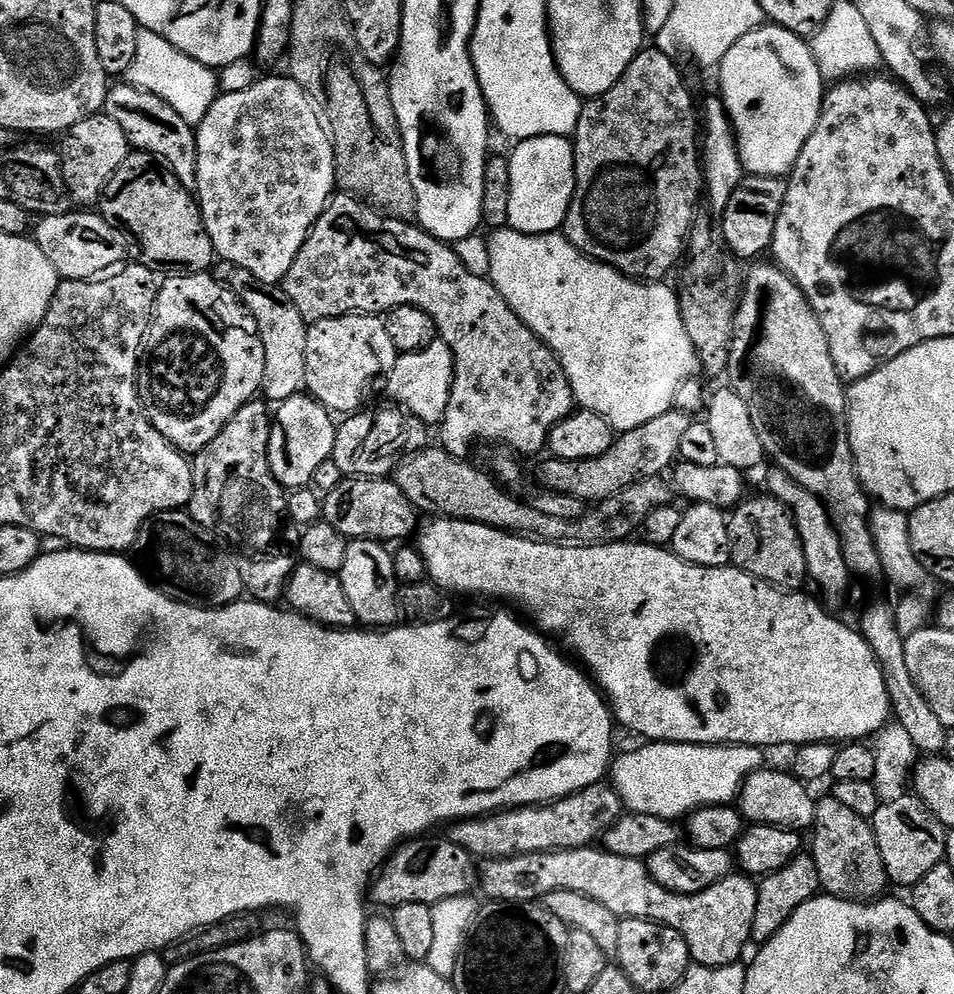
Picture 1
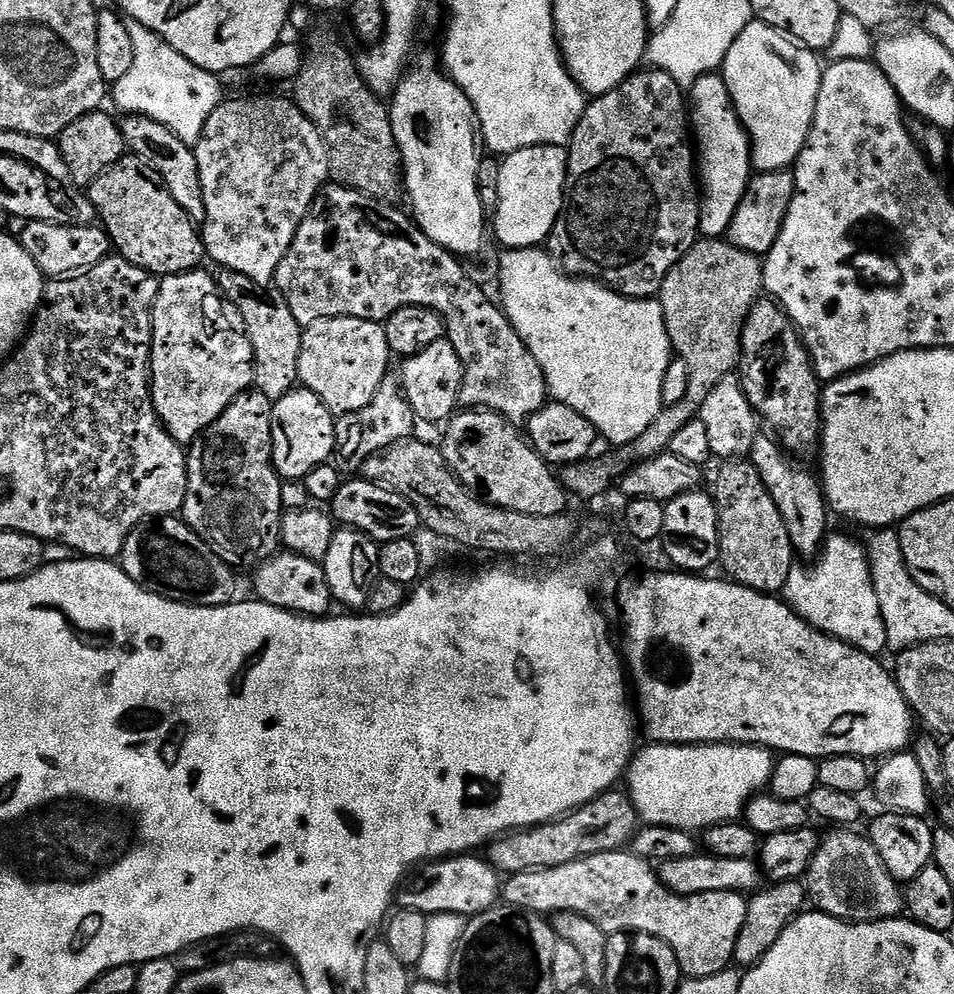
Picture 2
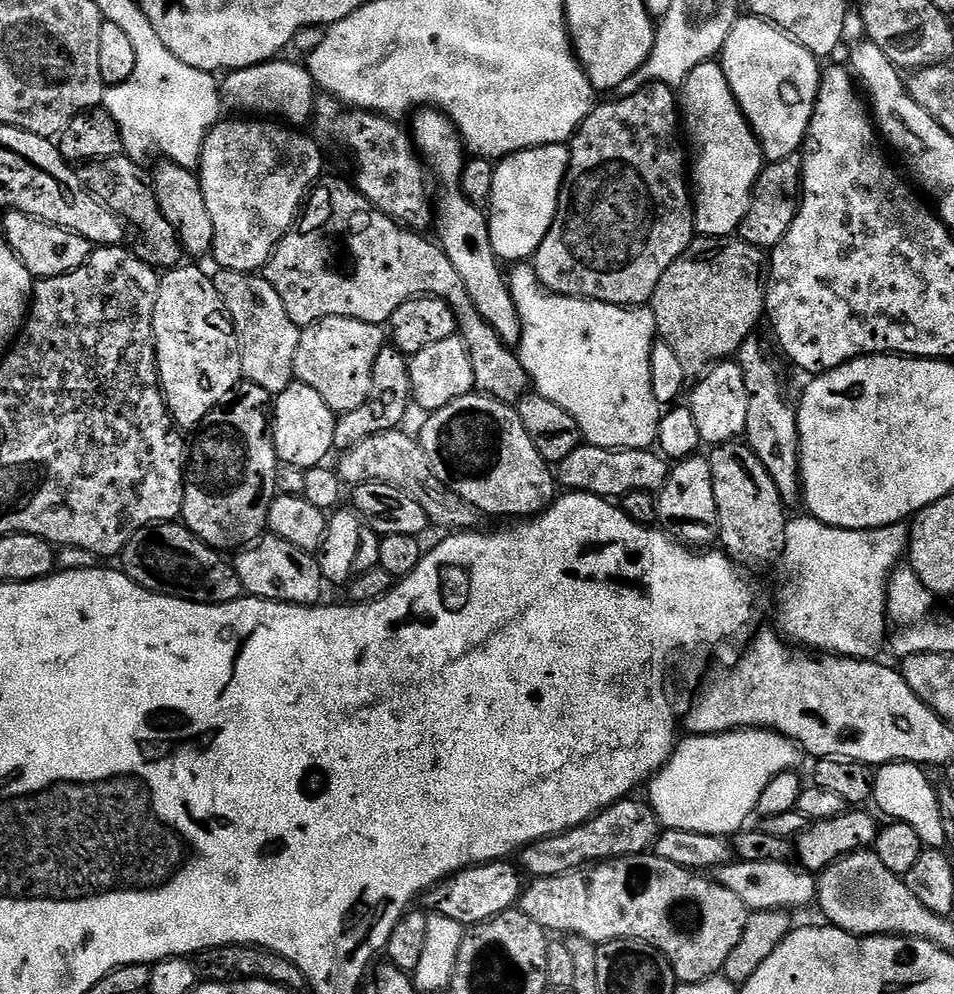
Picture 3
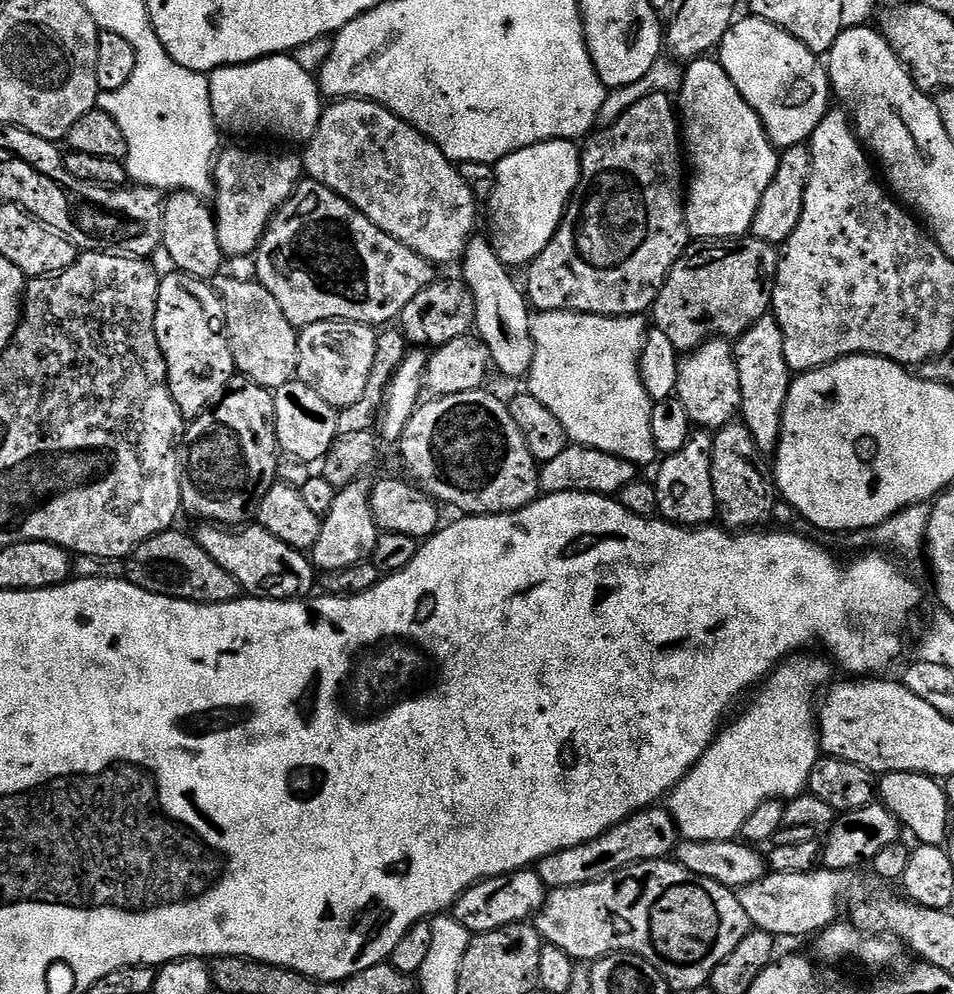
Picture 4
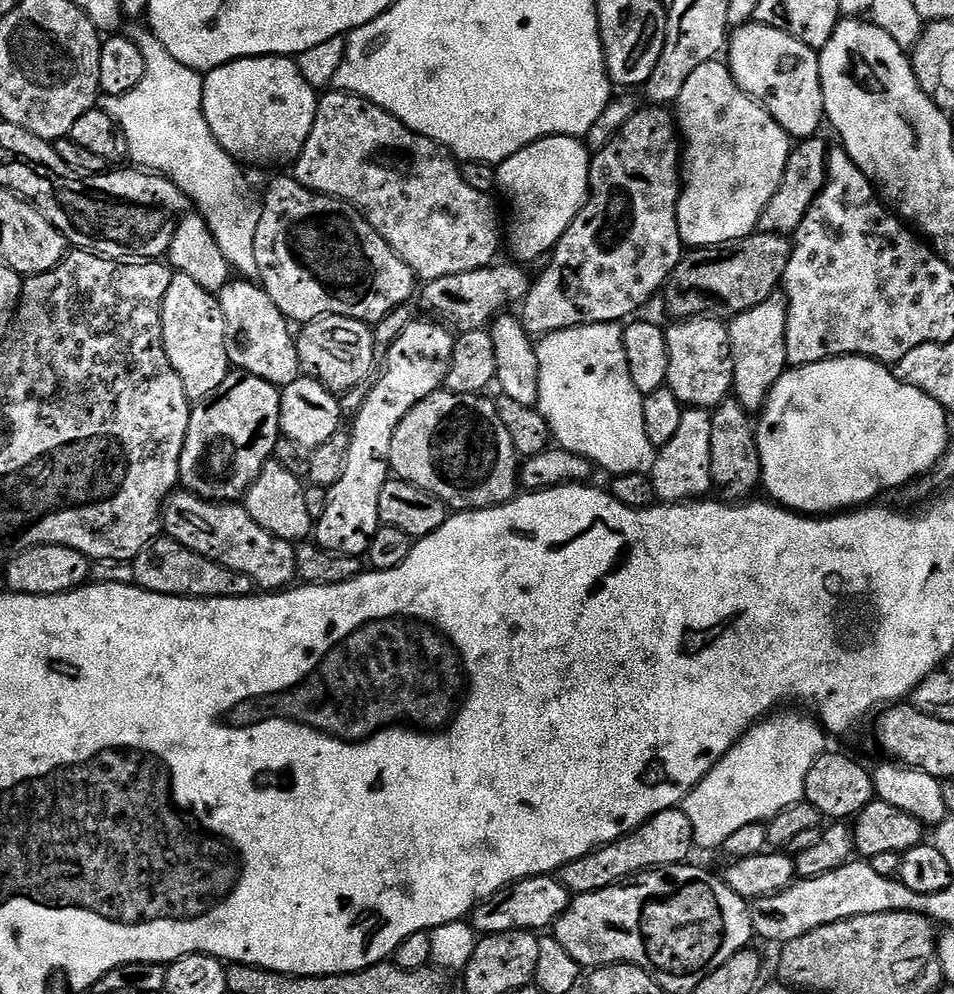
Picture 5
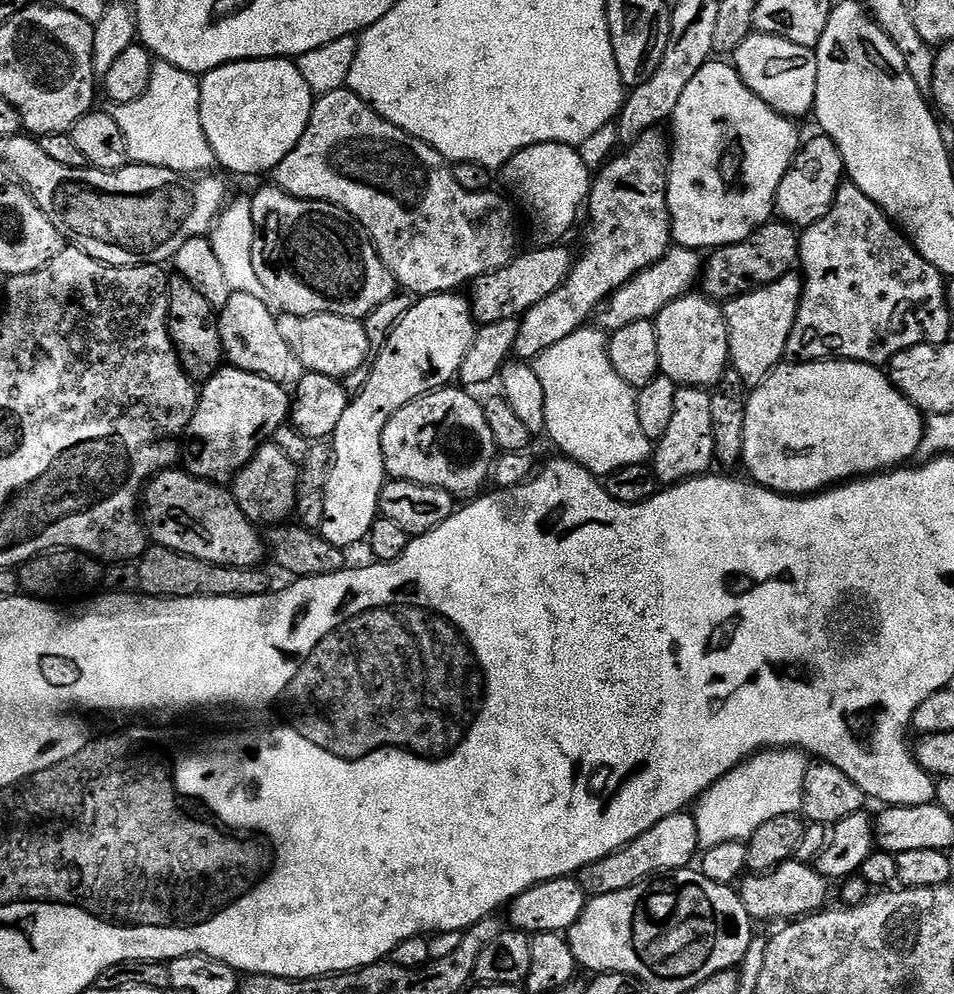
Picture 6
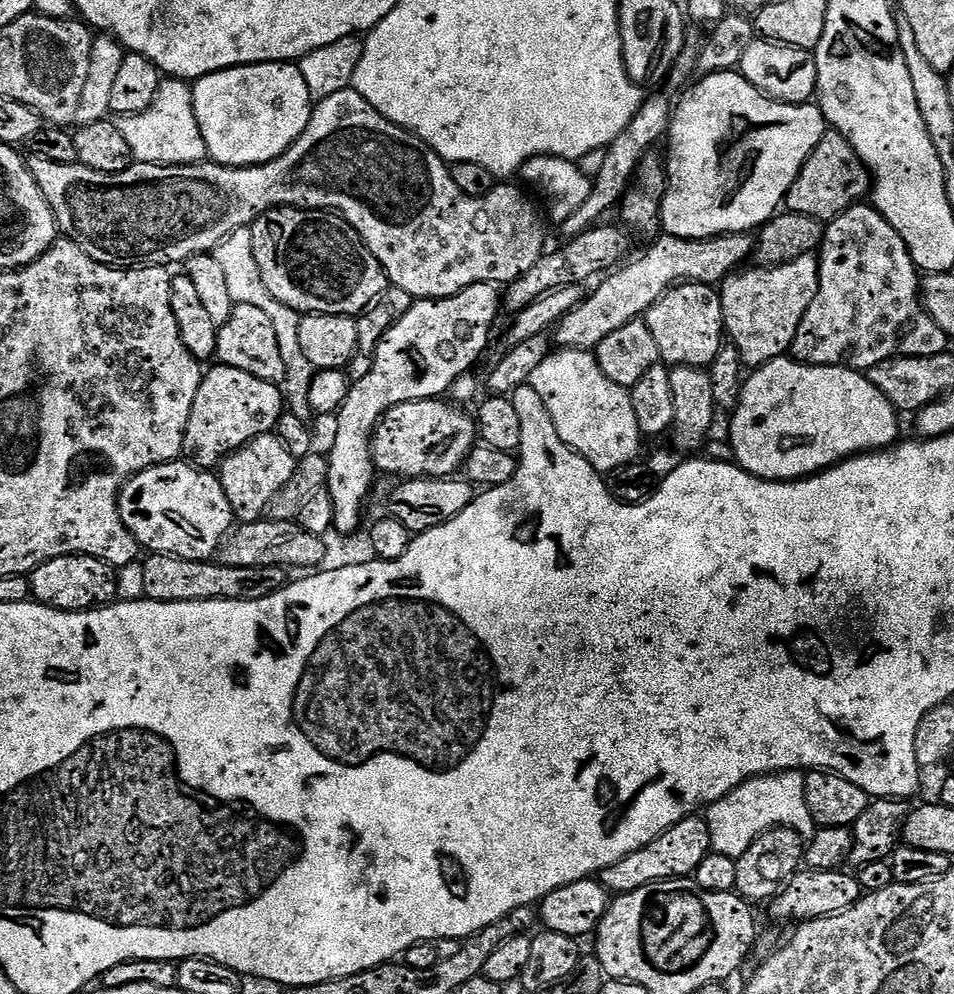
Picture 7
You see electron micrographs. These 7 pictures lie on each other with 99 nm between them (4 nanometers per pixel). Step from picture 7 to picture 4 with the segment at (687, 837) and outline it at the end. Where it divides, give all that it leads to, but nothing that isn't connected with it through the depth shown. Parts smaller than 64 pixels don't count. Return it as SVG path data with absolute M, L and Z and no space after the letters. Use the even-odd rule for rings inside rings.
M649 806L643 808L641 812L634 813L633 816L627 816L623 822L614 825L590 842L563 848L554 854L546 854L546 858L536 861L534 870L548 890L586 886L618 870L629 868L631 864L671 857L680 839L680 830L667 807Z

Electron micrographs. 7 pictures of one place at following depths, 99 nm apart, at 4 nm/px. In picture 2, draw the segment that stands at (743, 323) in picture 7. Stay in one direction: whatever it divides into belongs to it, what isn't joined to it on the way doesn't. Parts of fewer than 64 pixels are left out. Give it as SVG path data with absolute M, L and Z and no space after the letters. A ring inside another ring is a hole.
M767 434L757 436L750 459L758 470L762 482L766 482L766 490L770 490L770 498L774 498L774 506L778 506L778 514L782 514L786 534L790 534L792 552L797 557L798 555L815 557L830 532L828 529L830 509L828 501L824 498L821 481L817 477L815 480L806 469L799 468L796 465L799 463L784 451L783 443L779 439L771 440Z

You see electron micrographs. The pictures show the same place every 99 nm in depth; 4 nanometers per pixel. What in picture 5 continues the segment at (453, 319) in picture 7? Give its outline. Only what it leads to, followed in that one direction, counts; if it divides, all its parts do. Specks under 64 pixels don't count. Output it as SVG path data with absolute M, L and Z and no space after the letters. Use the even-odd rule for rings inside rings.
M417 318L398 334L398 338L390 346L387 356L383 357L384 373L375 377L376 385L368 388L368 397L360 411L351 421L350 435L348 437L348 452L344 456L344 473L338 482L334 482L328 489L326 511L322 518L315 521L314 540L320 547L337 552L363 557L368 551L374 534L382 527L378 514L378 498L382 498L382 486L390 479L390 442L394 438L394 430L428 396L441 391L446 374L450 370L452 351L456 345L456 336L445 325L431 318Z

